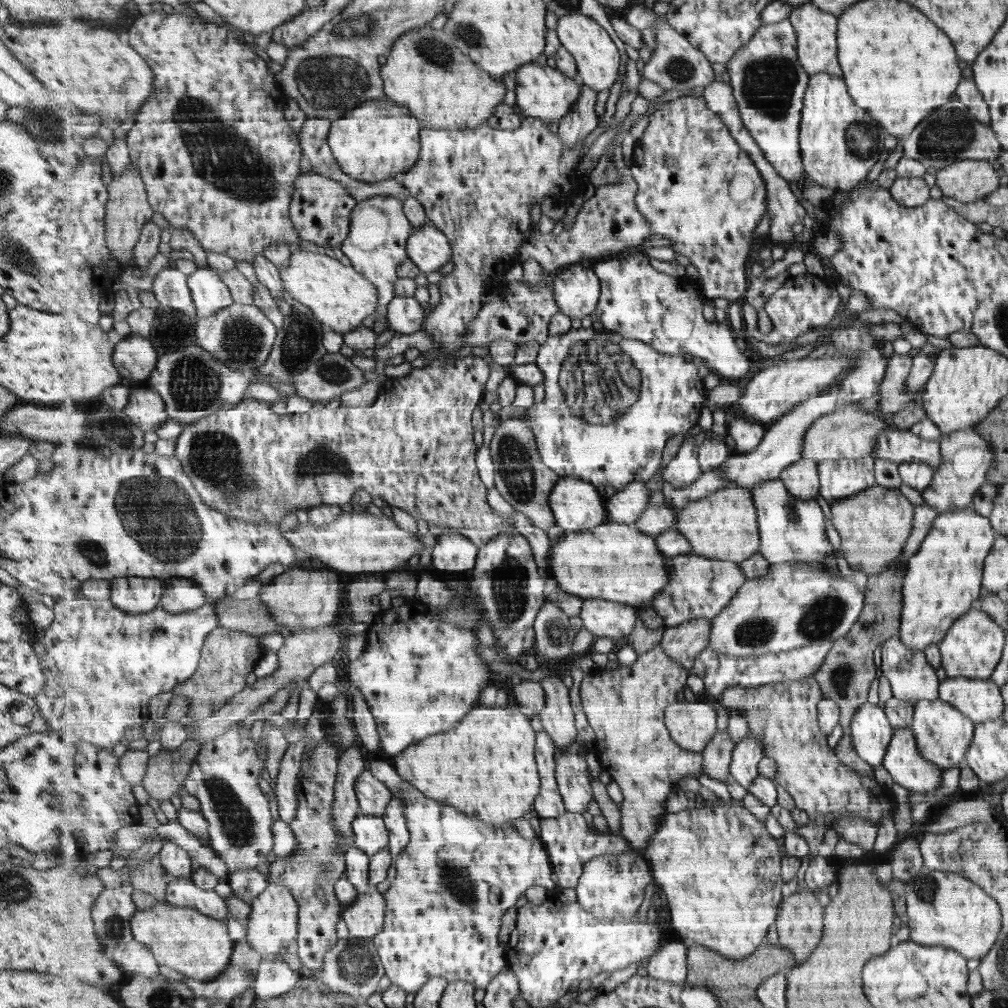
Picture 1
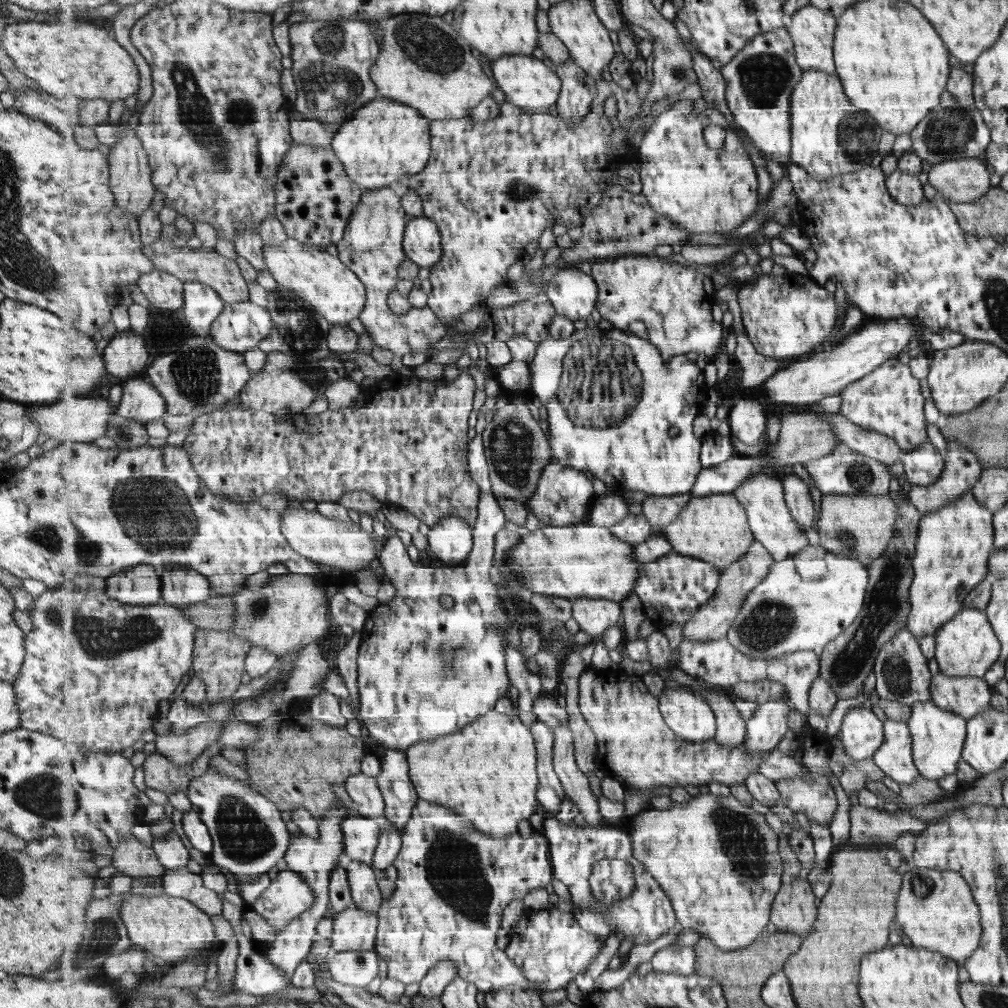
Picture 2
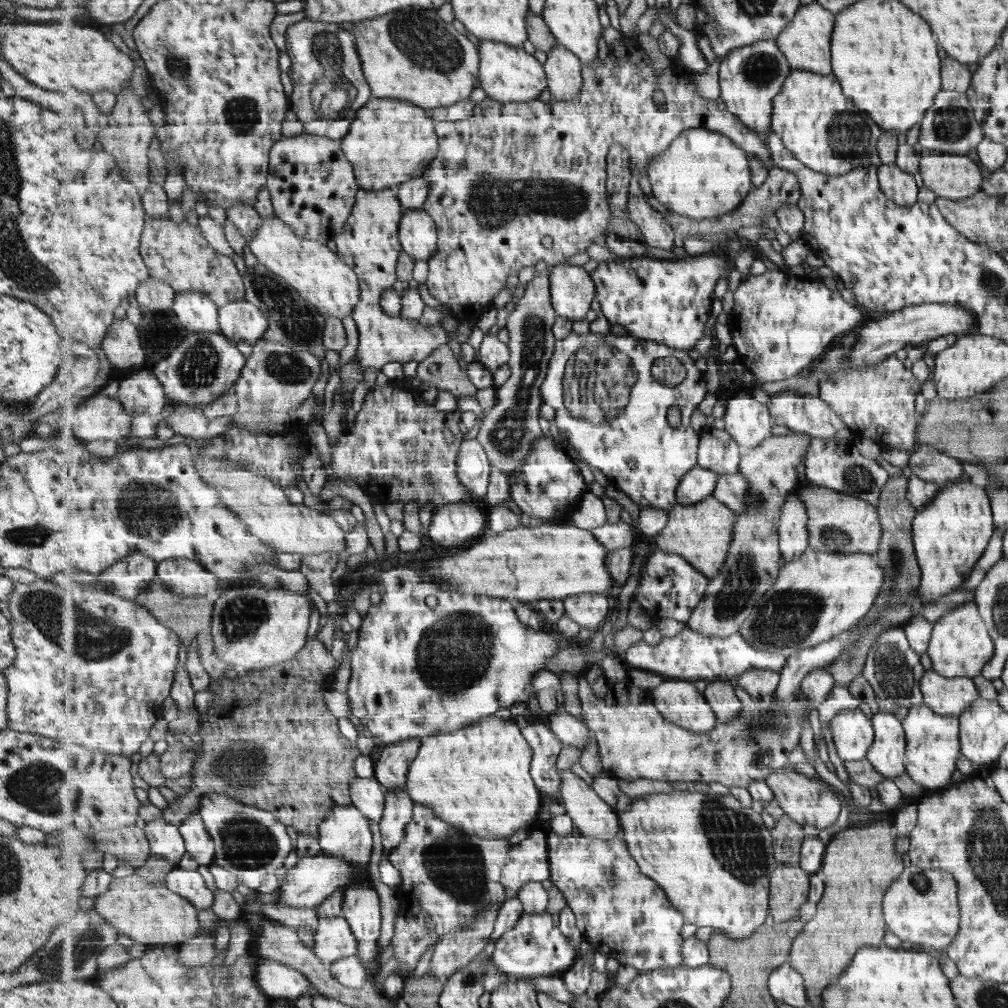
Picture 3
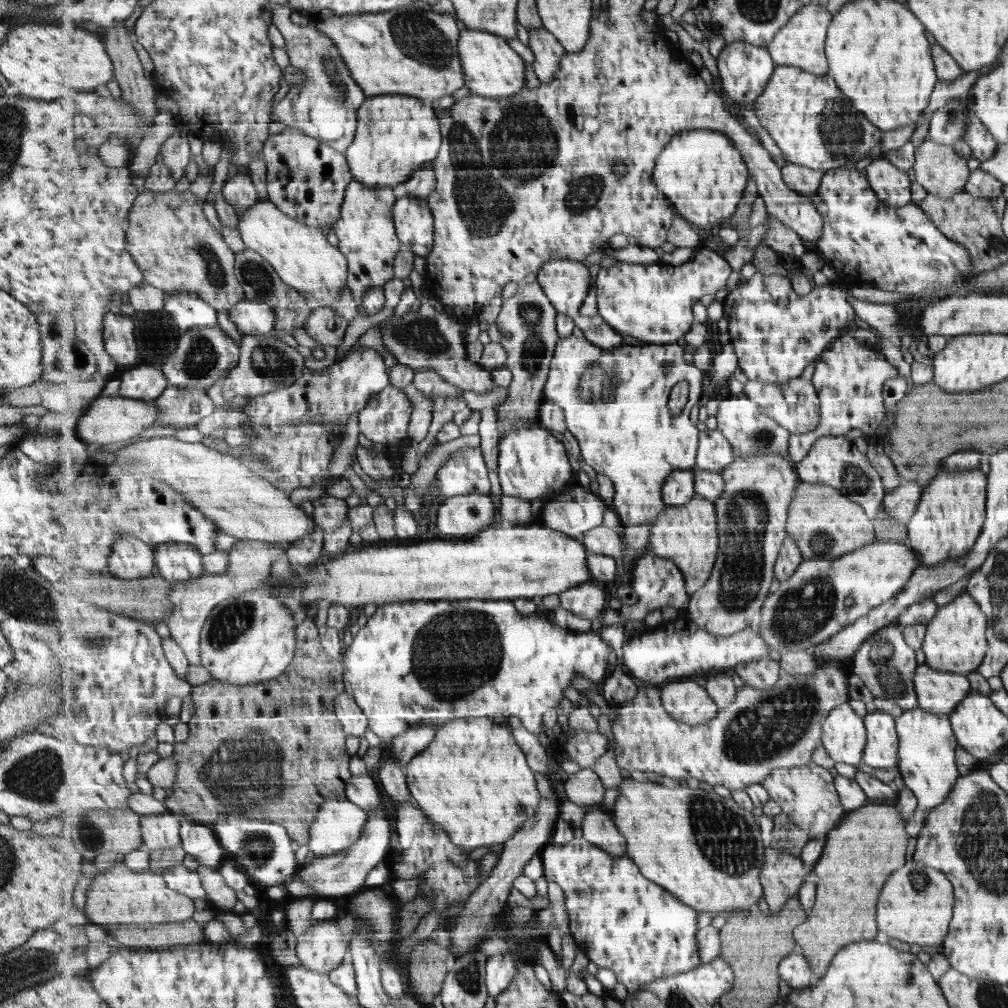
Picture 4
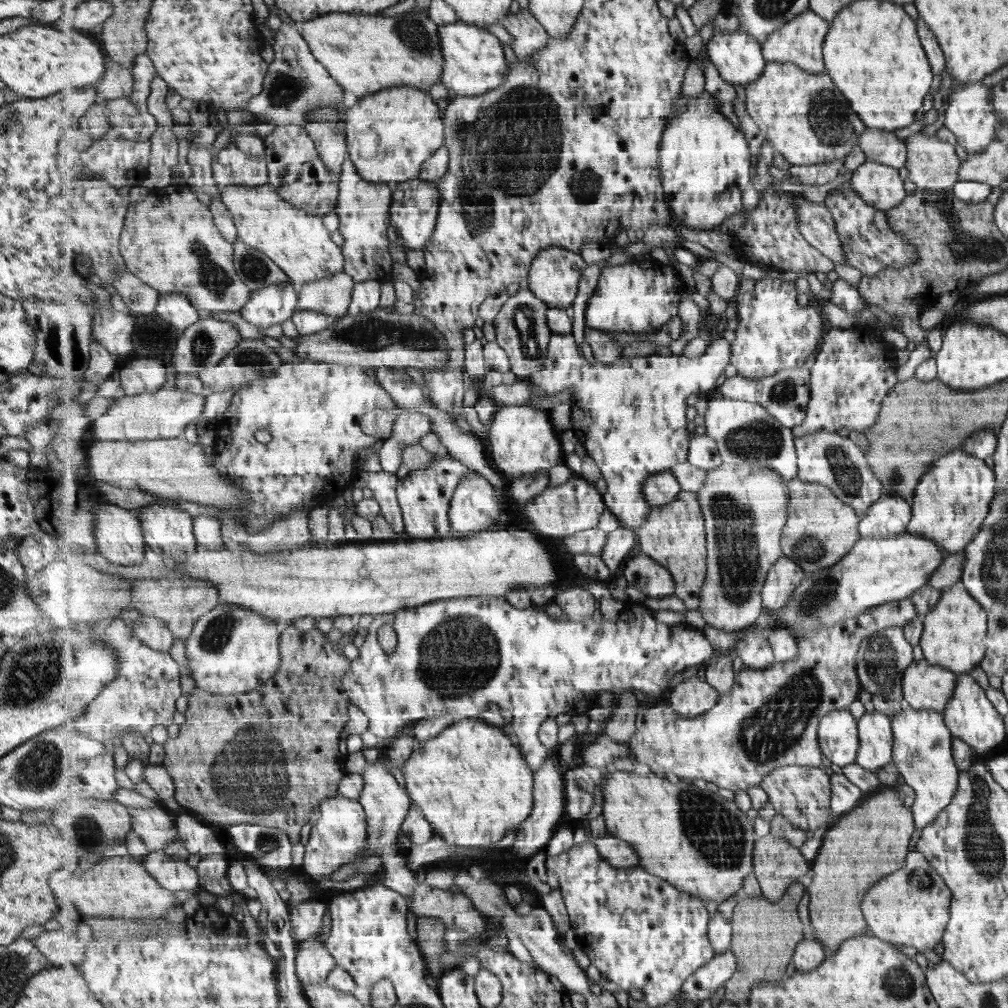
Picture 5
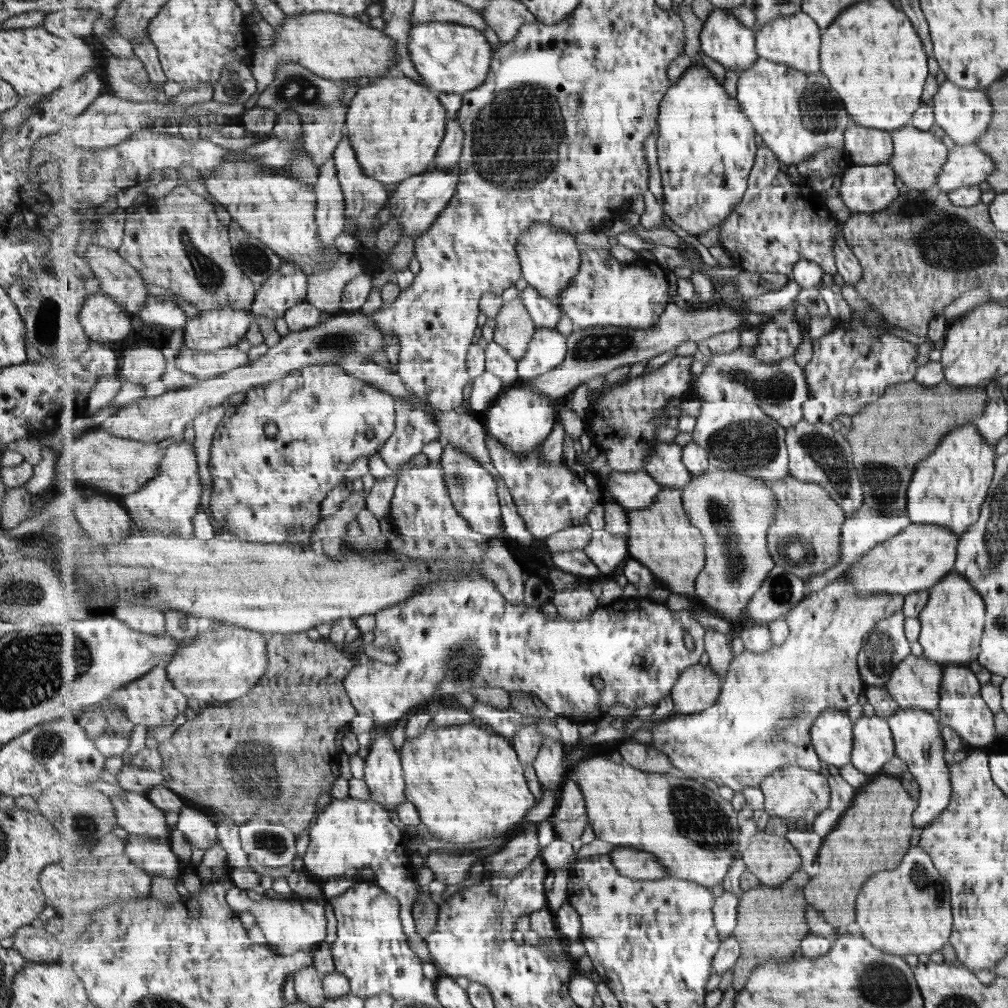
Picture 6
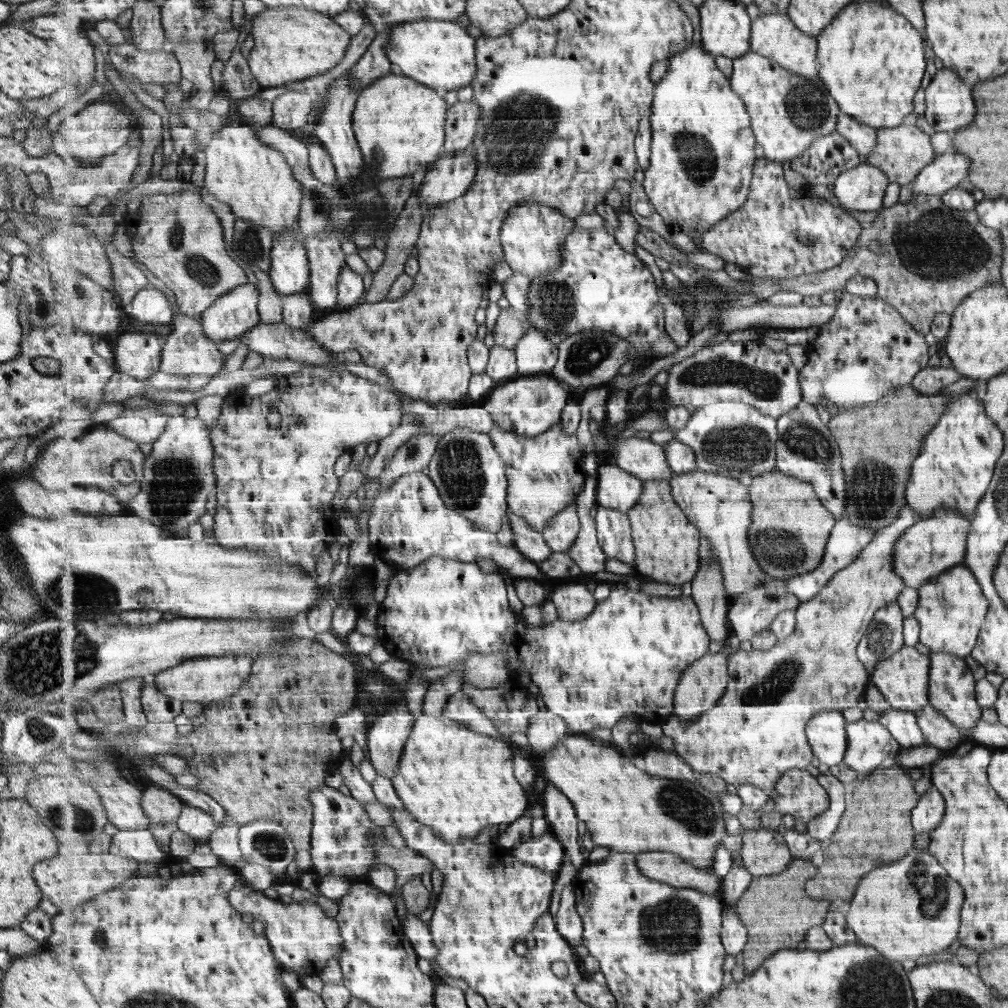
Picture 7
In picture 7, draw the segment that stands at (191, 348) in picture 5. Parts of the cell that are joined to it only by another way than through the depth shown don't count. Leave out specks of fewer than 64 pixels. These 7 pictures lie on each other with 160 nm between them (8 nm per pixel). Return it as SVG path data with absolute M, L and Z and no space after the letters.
M250 283L238 287L226 296L219 298L214 305L203 313L200 319L206 336L217 343L225 339L239 340L243 334L249 333L254 326L262 322L258 308L260 290L257 290Z

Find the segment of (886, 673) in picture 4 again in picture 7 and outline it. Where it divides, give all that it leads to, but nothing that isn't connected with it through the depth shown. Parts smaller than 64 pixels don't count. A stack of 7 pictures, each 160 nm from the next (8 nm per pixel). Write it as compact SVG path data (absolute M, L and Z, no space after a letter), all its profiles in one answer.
M898 601L884 606L875 613L869 632L858 646L859 658L865 663L871 676L879 661L897 653L905 646L904 621L906 617Z

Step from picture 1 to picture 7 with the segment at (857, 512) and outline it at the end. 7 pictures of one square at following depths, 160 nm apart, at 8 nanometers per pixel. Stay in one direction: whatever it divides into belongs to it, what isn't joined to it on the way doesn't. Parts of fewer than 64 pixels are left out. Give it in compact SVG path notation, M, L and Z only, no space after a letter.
M775 470L755 477L749 487L755 512L748 538L762 569L769 577L783 579L817 569L826 556L827 543L838 519L821 502L814 486Z

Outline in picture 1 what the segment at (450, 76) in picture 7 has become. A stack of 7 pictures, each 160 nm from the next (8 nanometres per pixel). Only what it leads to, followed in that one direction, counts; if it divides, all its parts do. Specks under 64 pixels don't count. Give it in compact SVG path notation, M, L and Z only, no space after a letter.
M537 62L529 63L515 72L516 79L516 104L521 108L521 112L527 117L541 118L548 125L553 122L561 122L572 112L575 101L578 101L582 94L581 83L570 75L563 74L551 63L539 66Z

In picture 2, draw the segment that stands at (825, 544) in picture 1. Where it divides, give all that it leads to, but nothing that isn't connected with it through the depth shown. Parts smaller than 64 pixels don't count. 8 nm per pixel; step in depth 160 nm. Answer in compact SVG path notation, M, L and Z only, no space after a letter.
M765 474L750 476L741 486L732 492L747 511L750 527L754 531L754 537L762 542L776 561L784 561L801 553L807 545L812 544L815 538L809 530L804 530L791 515L791 508L787 507L786 493L782 478Z

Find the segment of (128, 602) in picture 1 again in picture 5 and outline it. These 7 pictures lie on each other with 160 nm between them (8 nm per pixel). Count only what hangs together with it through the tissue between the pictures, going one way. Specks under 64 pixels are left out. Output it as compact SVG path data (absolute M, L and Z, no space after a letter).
M99 506L99 510L95 510L94 524L102 561L133 566L145 560L146 539L133 511L120 506Z

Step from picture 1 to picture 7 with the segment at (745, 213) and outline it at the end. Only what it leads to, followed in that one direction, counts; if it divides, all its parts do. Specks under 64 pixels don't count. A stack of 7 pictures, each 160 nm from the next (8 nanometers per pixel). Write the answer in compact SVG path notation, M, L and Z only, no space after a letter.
M691 43L682 53L674 54L668 60L667 74L656 84L654 92L653 112L650 116L652 139L650 143L650 165L644 171L644 181L642 186L650 200L654 205L656 212L663 218L668 230L671 233L683 232L694 241L701 240L703 234L711 230L718 222L724 221L724 218L730 216L736 210L739 210L750 196L750 186L754 177L754 166L758 161L755 154L755 142L757 138L754 133L752 118L747 110L744 100L732 89L730 78L725 76L724 72L719 70L715 55L712 55L702 44Z

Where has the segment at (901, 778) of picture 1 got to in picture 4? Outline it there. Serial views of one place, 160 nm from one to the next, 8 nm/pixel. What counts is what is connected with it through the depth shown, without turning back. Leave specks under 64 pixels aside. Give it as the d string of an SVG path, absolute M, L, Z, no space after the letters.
M876 710L865 716L868 742L863 763L872 768L893 770L899 764L899 739L897 718Z

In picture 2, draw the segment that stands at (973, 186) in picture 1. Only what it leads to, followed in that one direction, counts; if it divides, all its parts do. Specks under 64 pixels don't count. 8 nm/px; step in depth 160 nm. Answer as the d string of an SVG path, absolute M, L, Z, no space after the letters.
M975 158L945 159L930 165L927 182L946 201L971 203L989 190L989 172Z

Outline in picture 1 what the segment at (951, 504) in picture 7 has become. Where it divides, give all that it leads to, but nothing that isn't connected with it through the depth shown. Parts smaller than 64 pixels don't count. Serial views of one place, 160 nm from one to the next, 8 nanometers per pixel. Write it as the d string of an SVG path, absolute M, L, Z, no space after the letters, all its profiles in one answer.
M965 508L944 511L931 521L930 528L916 552L906 560L906 575L902 588L904 609L899 638L908 647L923 652L927 645L937 645L951 623L969 610L971 602L980 596L981 564L985 564L987 553L993 548L996 537L988 517L969 512Z

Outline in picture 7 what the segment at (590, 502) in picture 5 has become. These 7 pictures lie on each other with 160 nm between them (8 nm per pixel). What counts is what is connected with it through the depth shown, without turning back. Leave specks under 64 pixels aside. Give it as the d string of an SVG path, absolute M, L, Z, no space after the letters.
M558 423L538 437L521 436L499 426L490 435L506 462L509 510L525 519L533 529L543 533L555 517L577 502L586 485L583 462L586 452L581 450L577 434L569 434L564 424Z

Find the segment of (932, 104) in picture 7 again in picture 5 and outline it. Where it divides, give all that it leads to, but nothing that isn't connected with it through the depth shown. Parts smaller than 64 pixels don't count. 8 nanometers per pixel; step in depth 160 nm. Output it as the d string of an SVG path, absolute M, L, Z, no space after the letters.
M970 83L950 94L943 103L947 107L943 110L943 123L953 136L956 143L965 148L967 153L981 152L989 142L994 140L994 129L997 120L990 102L990 87L983 83Z

